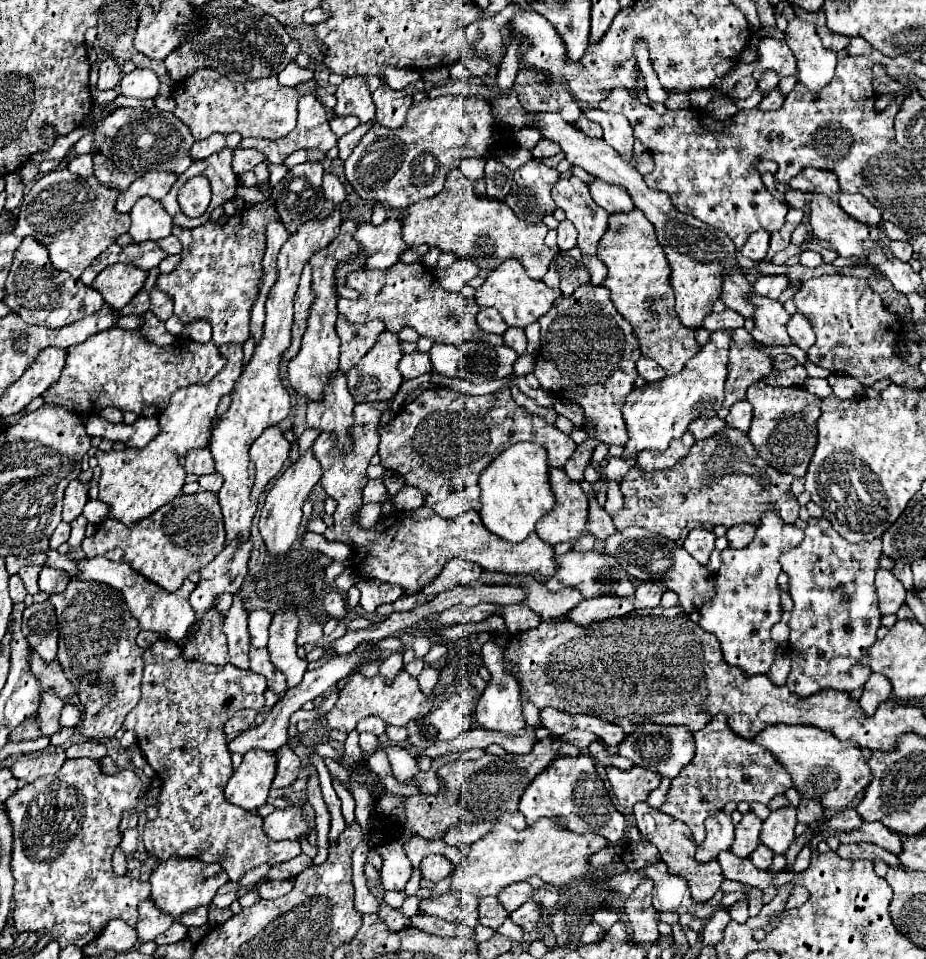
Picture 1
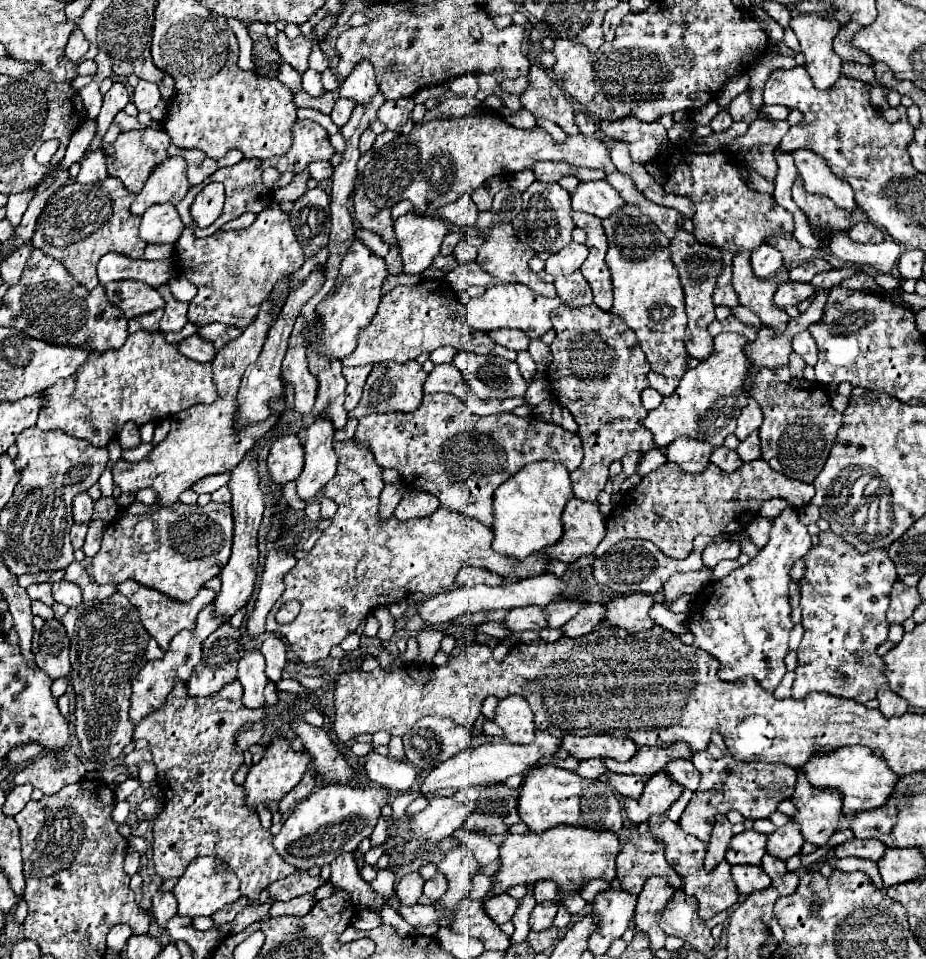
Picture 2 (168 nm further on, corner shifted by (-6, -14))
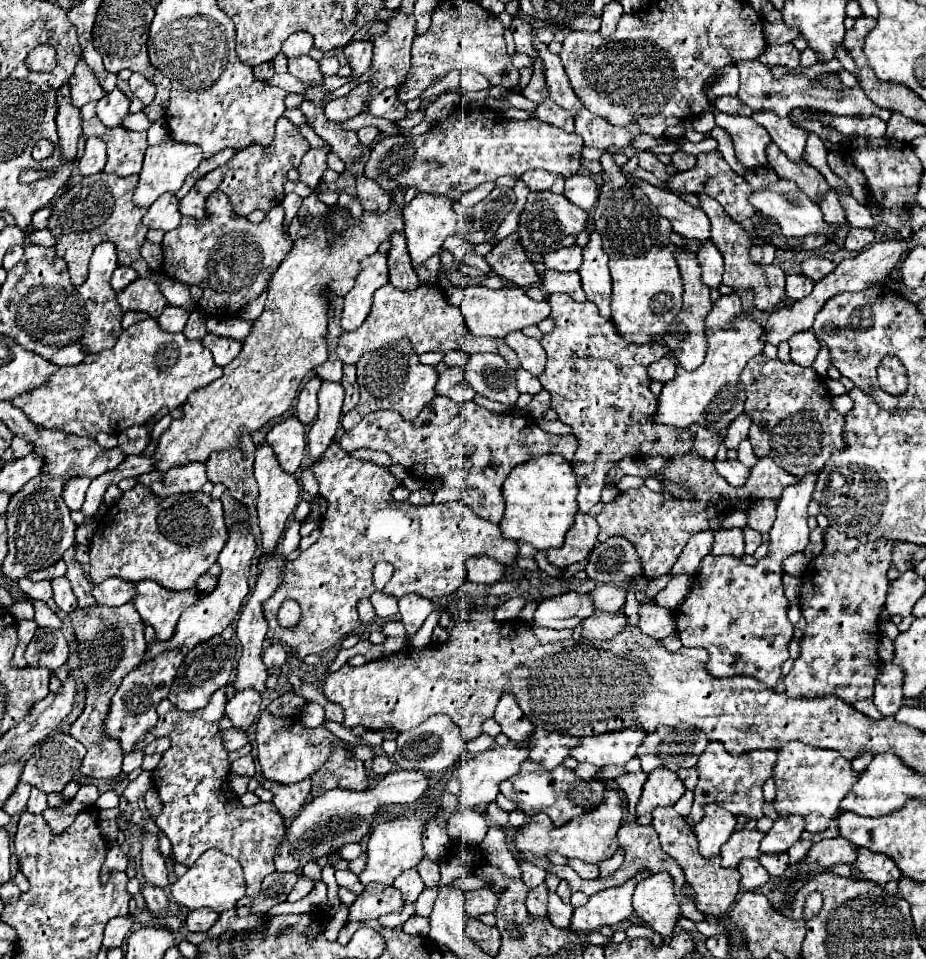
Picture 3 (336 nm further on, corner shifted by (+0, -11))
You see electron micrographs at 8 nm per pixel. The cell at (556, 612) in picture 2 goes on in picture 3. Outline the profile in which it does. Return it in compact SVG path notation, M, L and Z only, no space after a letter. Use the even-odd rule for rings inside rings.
M597 585L593 591L589 591L589 597L597 611L621 611L625 605L625 587Z

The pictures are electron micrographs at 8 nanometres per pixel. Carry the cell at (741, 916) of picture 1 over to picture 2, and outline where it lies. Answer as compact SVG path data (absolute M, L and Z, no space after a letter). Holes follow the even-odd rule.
M733 866L731 874L741 896L749 896L755 890L763 890L771 884L771 878L761 866Z

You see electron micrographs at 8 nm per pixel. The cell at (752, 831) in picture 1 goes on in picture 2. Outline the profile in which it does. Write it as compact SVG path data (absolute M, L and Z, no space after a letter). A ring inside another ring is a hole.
M745 830L737 836L733 836L729 844L729 852L725 854L725 860L735 866L735 864L753 864L759 866L761 858L765 856L765 844L767 836L759 834L755 830Z

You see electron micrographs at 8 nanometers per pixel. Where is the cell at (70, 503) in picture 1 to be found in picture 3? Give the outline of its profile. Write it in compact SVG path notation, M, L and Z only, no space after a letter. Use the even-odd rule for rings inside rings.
M77 477L75 481L69 481L67 487L63 489L63 499L65 499L65 503L67 503L67 507L71 511L79 511L81 509L89 483L91 481L87 477Z

